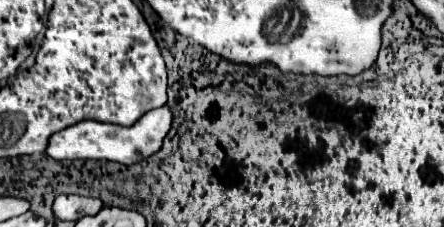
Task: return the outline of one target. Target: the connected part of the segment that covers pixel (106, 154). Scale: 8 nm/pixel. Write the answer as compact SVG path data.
M167 104L149 110L131 128L119 128L117 124L115 126L95 124L93 120L85 120L83 124L75 124L75 128L65 128L63 132L55 132L47 142L45 154L53 160L109 160L109 162L131 166L149 158L161 148L163 138L171 128L171 122L173 122L173 114Z

